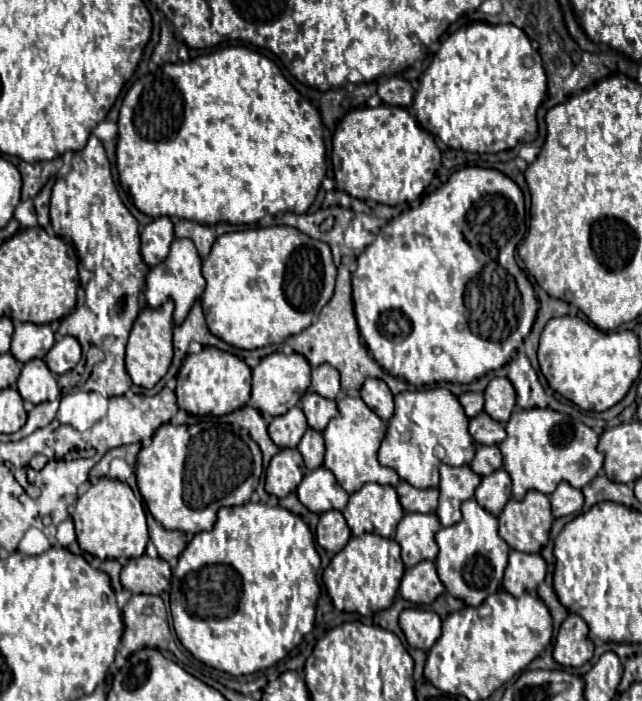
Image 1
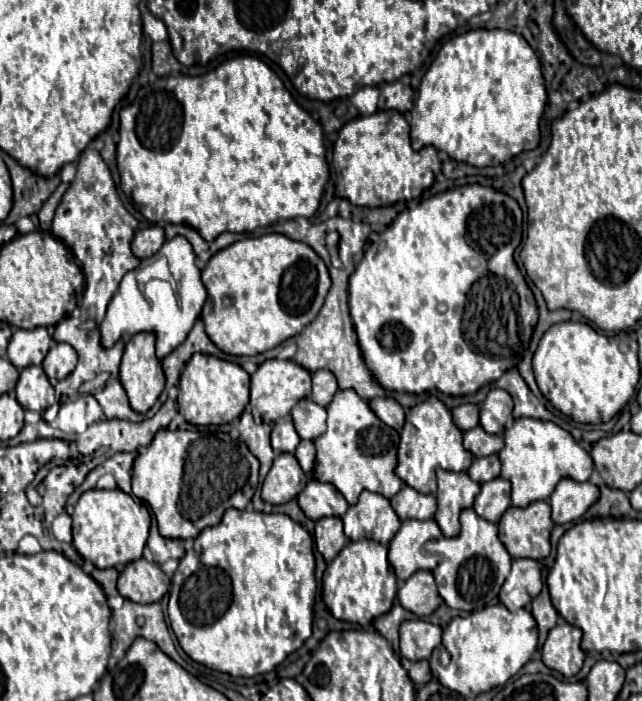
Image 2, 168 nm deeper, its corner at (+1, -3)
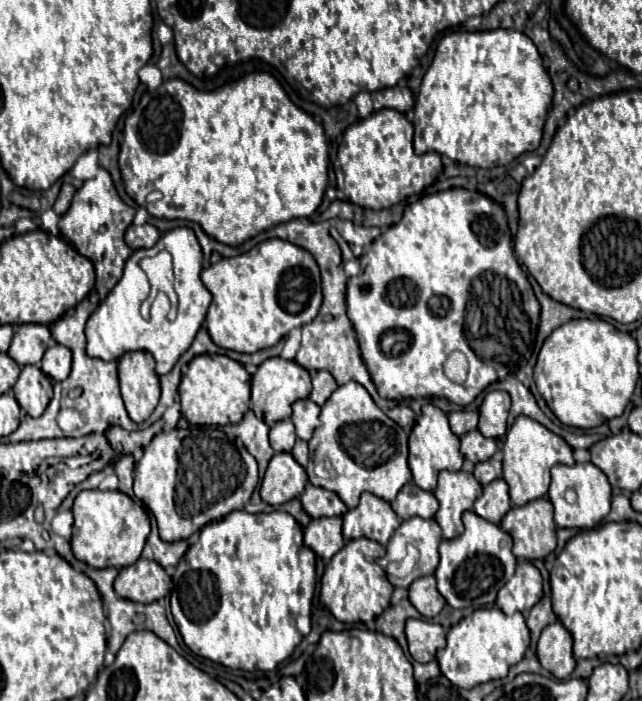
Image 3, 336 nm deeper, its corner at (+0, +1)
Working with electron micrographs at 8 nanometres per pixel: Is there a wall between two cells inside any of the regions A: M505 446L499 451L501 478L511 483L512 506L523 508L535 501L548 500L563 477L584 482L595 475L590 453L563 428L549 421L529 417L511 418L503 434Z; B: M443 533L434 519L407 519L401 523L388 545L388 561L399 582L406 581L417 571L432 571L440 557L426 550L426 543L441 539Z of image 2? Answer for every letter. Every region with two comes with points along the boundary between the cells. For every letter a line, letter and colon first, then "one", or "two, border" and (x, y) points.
A: one
B: one

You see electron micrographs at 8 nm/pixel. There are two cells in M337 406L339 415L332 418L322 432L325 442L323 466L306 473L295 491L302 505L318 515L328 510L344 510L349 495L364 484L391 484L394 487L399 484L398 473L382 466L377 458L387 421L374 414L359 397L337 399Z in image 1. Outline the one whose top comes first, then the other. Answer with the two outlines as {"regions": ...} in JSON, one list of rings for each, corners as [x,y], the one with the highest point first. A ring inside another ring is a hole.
{"regions":[[[[359,397],[337,399],[337,406],[339,415],[332,418],[322,432],[325,442],[323,466],[332,471],[348,495],[368,483],[391,484],[396,487],[399,484],[398,473],[382,466],[377,458],[382,438],[385,437],[387,421],[374,414]]],[[[325,466],[306,473],[295,494],[303,506],[318,515],[328,510],[344,510],[349,501],[348,492]]]]}

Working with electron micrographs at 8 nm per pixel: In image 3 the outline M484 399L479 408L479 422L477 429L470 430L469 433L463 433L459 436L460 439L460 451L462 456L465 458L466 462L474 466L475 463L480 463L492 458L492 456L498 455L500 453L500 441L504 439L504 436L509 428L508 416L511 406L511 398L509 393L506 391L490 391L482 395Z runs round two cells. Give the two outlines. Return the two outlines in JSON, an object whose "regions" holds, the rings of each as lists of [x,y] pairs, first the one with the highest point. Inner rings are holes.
{"regions":[[[[490,391],[482,395],[484,399],[479,408],[479,422],[477,429],[485,437],[504,439],[509,428],[508,416],[511,398],[506,391]]],[[[478,429],[463,433],[459,439],[462,456],[466,462],[471,461],[472,466],[500,453],[500,441],[497,438],[485,437],[485,434],[480,433]]]]}

